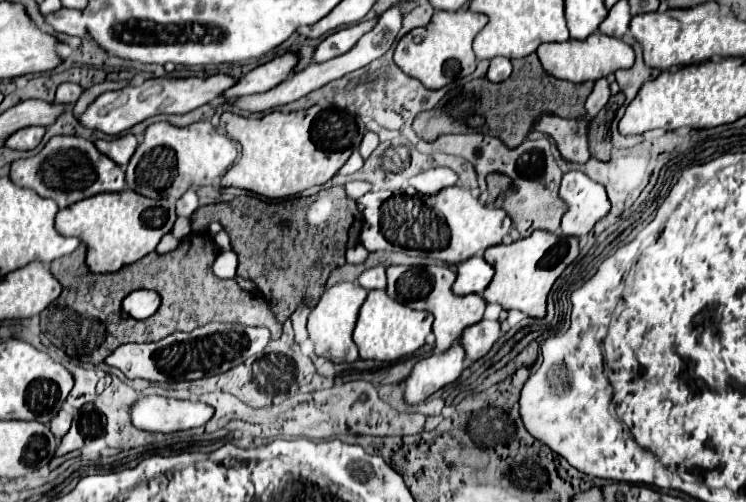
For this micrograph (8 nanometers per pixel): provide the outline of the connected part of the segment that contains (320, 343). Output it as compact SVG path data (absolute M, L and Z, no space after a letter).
M337 283L321 295L319 303L313 307L307 321L309 339L315 343L315 355L325 357L333 363L353 363L359 359L359 353L351 335L353 335L359 307L363 305L365 297L367 297L367 291L359 283Z

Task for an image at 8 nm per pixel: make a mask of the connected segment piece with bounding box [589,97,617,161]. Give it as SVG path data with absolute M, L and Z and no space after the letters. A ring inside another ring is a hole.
M615 97L603 107L603 111L589 123L589 151L599 161L609 161L611 141L607 141L607 123L615 117Z

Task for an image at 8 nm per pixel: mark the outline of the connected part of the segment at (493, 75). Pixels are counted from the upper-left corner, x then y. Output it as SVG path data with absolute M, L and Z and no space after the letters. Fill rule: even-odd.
M495 57L491 59L489 71L487 71L487 79L493 83L505 81L511 75L511 61L507 57Z

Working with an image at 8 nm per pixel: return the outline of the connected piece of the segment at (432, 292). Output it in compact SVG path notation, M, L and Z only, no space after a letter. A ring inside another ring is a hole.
M391 265L387 267L387 295L395 301L409 305L411 309L425 309L433 313L433 335L435 335L435 349L447 351L463 333L465 327L475 325L479 319L483 319L485 301L481 295L465 295L459 297L451 291L451 285L455 281L455 273L447 269L445 265L429 265L429 267L405 267L405 265Z

